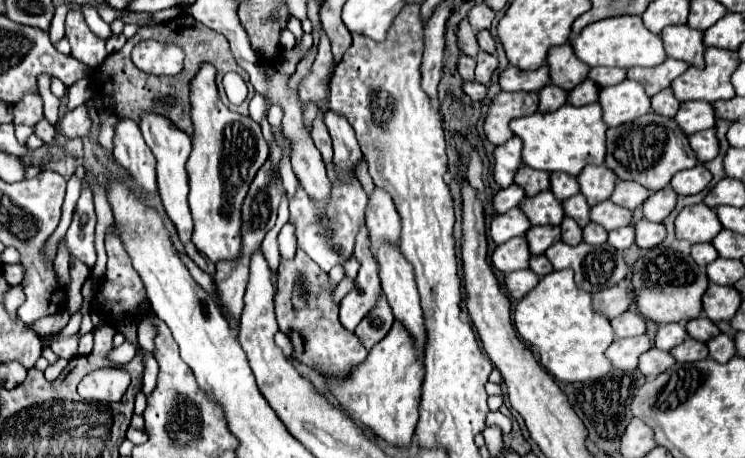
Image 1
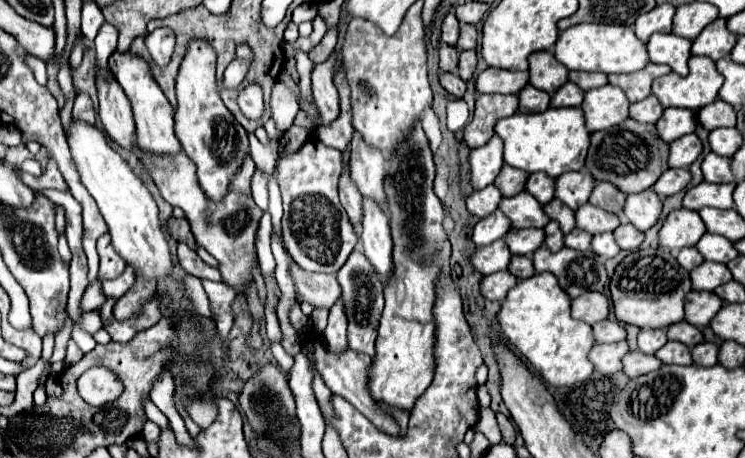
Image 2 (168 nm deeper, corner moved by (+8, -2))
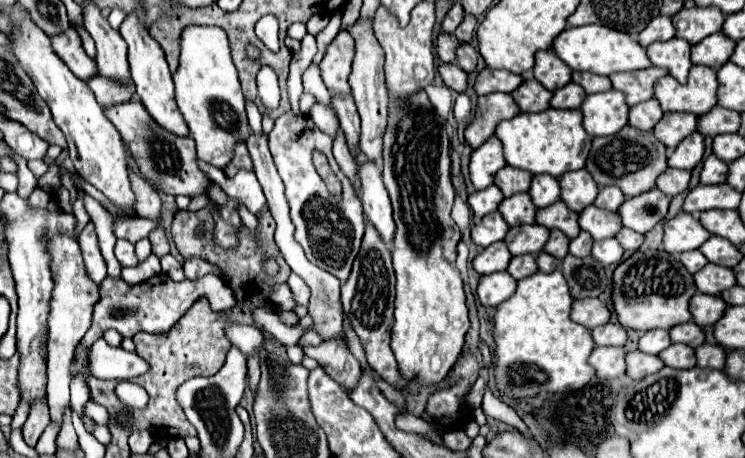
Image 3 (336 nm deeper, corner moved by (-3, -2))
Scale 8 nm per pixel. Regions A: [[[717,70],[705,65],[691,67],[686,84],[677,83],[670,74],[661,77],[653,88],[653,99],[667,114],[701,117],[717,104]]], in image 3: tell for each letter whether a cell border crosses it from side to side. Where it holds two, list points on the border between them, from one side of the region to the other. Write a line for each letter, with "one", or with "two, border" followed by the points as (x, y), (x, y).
A: one

